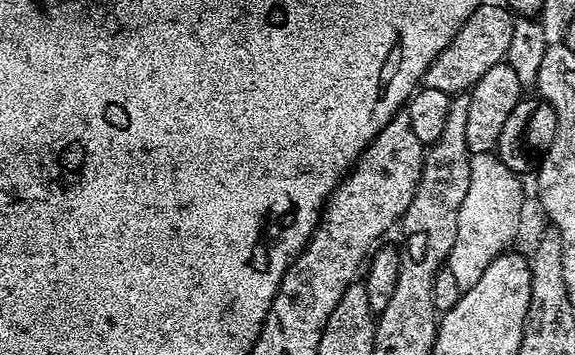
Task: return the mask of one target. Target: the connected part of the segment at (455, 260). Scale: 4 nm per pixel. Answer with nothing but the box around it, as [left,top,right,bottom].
[445,153,523,287]

